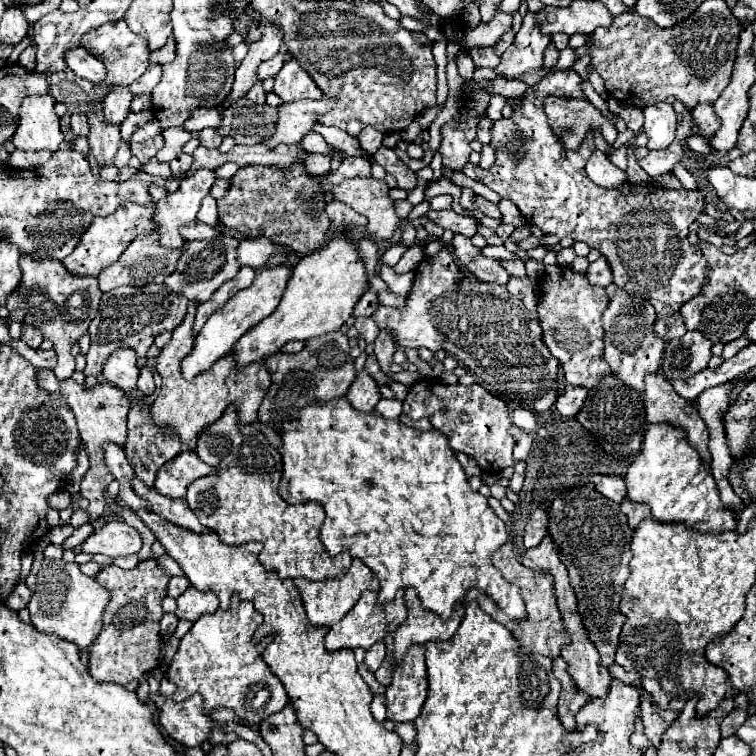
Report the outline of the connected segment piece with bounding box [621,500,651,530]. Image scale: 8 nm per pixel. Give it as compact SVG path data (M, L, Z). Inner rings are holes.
M627 500L621 504L621 512L627 516L631 530L637 530L637 526L639 526L645 518L651 516L647 504L635 504L635 502L627 502Z

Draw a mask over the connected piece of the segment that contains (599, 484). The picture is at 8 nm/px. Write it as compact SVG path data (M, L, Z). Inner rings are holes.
M595 474L591 476L591 482L595 484L595 490L603 494L605 498L621 504L625 500L625 480L623 476L609 476L609 474Z

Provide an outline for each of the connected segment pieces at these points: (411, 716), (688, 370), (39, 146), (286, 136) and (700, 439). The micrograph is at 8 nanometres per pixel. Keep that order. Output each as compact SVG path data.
M413 646L393 672L385 692L387 718L393 722L413 722L427 698L425 646Z
M685 332L683 338L665 344L661 370L669 380L689 378L703 370L711 358L713 342L701 332Z
M31 96L21 104L19 126L13 134L17 150L51 150L55 152L63 142L59 116L53 110L53 96Z
M323 96L321 100L299 100L281 104L277 130L269 140L265 140L265 144L273 148L277 144L301 142L303 136L309 134L317 124L317 116L331 112L335 102L337 100L329 100L329 96Z
M661 374L645 378L645 412L653 424L667 422L675 428L683 428L687 442L699 452L705 466L709 466L709 430L701 416L689 406L687 400L677 396L669 380Z

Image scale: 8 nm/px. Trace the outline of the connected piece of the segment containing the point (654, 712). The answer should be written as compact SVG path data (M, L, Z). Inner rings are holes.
M643 706L641 718L645 724L645 736L649 738L649 742L653 746L659 746L663 732L677 718L677 712L673 712L672 709L659 710L659 708L651 708L651 706Z

